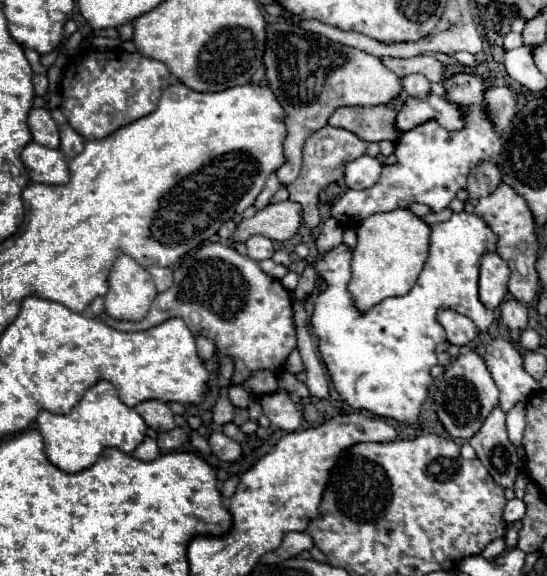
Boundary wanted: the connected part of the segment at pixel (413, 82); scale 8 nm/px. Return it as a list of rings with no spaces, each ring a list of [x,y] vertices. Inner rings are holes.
[[[413,73],[413,75],[405,75],[403,77],[403,81],[401,81],[401,85],[403,85],[403,91],[407,93],[407,95],[415,95],[415,97],[421,97],[421,95],[427,95],[429,93],[429,79],[425,79],[423,75],[419,75],[419,73]]]

